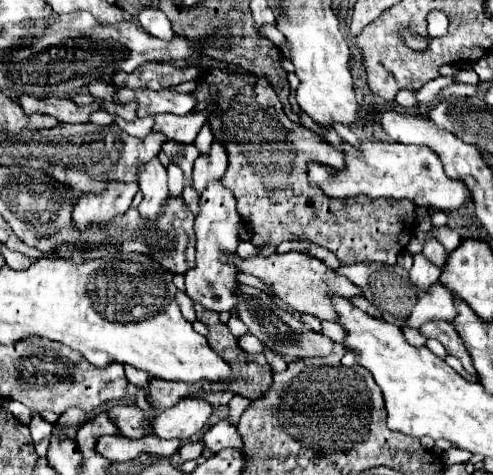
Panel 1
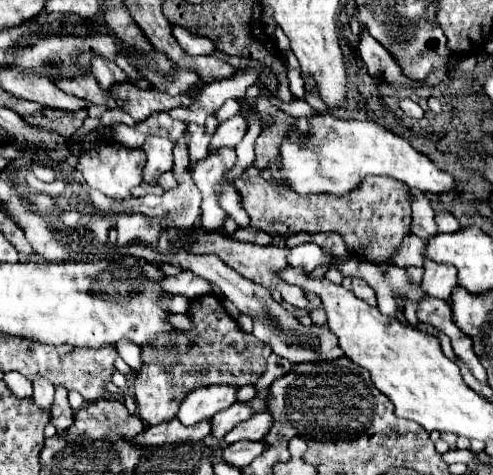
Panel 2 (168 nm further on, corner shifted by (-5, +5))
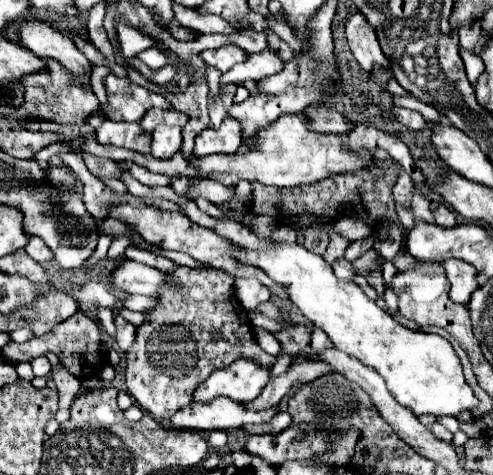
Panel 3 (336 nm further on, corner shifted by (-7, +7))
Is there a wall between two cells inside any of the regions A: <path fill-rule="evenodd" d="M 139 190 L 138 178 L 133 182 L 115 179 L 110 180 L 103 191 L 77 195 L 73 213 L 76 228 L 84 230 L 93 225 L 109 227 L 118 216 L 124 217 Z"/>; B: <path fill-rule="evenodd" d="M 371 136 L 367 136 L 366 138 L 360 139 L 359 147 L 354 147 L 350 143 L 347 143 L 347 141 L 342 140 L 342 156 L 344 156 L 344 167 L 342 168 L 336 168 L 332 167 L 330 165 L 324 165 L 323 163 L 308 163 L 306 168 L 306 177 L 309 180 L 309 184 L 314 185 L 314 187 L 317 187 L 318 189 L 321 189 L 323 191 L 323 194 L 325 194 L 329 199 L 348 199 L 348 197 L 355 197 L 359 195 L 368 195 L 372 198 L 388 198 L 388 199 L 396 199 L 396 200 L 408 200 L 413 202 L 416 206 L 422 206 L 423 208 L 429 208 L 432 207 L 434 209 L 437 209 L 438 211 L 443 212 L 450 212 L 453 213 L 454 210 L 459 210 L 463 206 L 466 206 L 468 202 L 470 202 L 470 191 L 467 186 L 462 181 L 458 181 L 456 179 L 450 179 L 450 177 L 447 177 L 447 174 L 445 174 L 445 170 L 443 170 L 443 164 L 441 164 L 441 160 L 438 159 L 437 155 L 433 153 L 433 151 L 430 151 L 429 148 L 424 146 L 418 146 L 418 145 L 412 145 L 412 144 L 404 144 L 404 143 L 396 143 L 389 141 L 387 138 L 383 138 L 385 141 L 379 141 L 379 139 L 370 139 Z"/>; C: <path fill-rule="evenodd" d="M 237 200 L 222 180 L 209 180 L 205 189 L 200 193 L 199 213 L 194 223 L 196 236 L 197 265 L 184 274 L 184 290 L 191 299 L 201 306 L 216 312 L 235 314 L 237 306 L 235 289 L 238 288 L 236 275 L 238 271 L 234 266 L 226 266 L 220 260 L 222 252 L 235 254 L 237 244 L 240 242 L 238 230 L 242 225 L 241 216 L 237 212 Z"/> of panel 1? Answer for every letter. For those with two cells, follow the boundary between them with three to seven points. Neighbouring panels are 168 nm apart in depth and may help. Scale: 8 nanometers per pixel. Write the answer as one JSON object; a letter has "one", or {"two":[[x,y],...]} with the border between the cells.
{"A":"one","B":"one","C":"one"}

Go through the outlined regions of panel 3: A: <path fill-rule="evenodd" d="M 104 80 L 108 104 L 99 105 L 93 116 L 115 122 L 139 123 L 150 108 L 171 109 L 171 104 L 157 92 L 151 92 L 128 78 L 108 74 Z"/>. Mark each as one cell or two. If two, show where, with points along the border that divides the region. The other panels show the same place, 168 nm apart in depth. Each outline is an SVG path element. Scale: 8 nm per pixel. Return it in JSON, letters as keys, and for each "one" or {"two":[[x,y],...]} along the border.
{"A":"one"}

